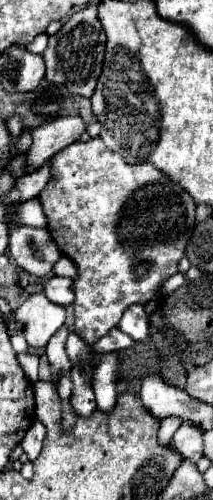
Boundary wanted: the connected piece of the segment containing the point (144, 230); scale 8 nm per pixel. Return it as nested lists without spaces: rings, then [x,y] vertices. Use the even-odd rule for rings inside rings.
[[[100,138],[74,142],[58,152],[52,160],[52,176],[56,182],[48,182],[38,198],[42,200],[48,216],[48,232],[60,252],[66,254],[80,272],[74,282],[74,332],[88,344],[94,344],[98,338],[108,334],[108,330],[118,326],[128,306],[136,302],[148,304],[154,300],[160,286],[178,272],[178,262],[184,258],[196,226],[196,204],[190,194],[178,186],[178,182],[170,182],[166,174],[154,170],[150,164],[128,164],[118,152],[106,148]]]

